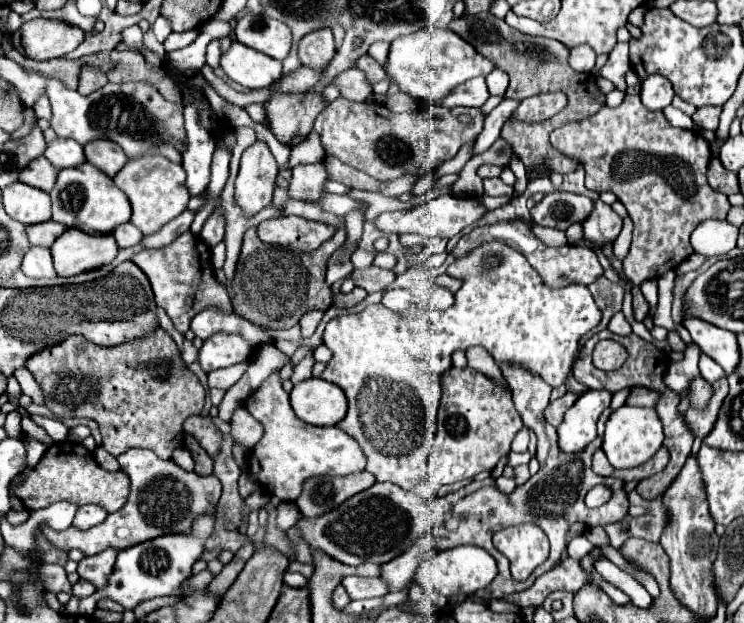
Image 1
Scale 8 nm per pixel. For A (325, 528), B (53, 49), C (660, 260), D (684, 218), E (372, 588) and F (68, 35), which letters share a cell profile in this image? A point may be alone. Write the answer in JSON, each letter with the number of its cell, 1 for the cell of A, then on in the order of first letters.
{"A":1,"B":2,"C":3,"D":3,"E":4,"F":2}

